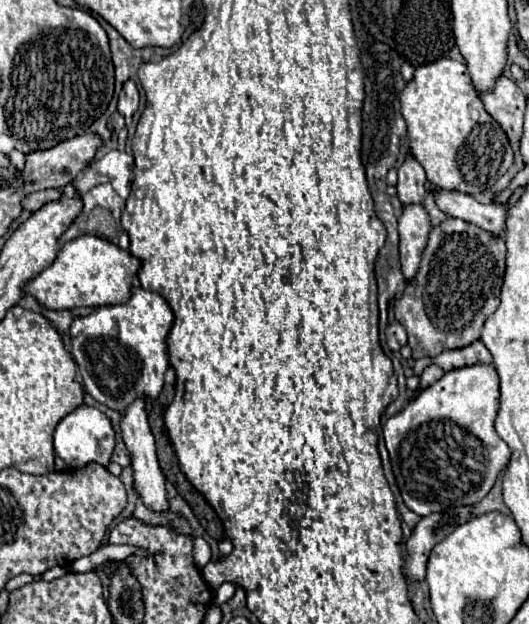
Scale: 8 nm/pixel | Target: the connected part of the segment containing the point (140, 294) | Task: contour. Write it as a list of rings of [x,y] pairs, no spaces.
[[[132,287],[132,297],[126,303],[110,305],[110,307],[98,307],[90,311],[88,315],[80,315],[70,325],[70,353],[78,365],[78,371],[82,375],[86,393],[92,395],[98,403],[124,413],[130,403],[136,399],[156,399],[164,385],[164,371],[168,367],[168,355],[166,355],[166,335],[172,327],[172,309],[166,303],[164,297],[160,297],[154,291],[146,291],[142,287]]]

